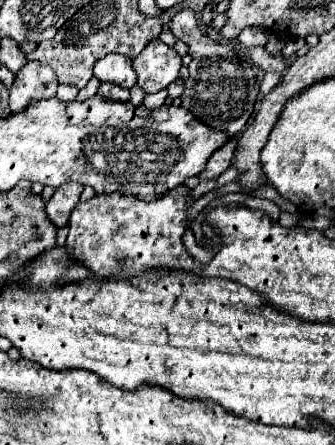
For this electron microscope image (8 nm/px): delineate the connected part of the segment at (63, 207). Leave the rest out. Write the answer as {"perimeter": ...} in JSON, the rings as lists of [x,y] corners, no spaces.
{"perimeter":[[[63,184],[55,190],[51,200],[47,202],[47,216],[55,226],[65,226],[69,220],[71,210],[79,202],[79,194],[83,192],[81,184]]]}

